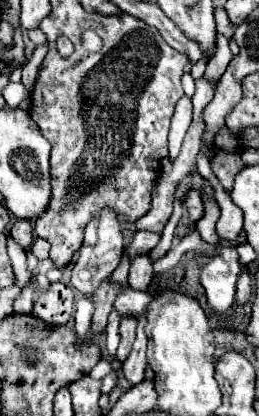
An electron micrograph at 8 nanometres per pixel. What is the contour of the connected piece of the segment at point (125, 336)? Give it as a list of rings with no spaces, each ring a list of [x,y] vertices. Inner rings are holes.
[[[122,315],[120,321],[120,347],[118,347],[118,359],[124,361],[130,351],[132,351],[132,343],[136,337],[136,327],[138,327],[138,319],[134,315]]]

